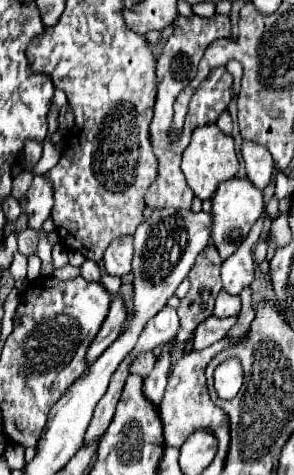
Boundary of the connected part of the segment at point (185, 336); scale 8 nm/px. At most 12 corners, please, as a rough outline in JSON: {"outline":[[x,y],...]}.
{"outline":[[215,245],[197,257],[177,307],[177,343],[213,315],[223,261]]}

